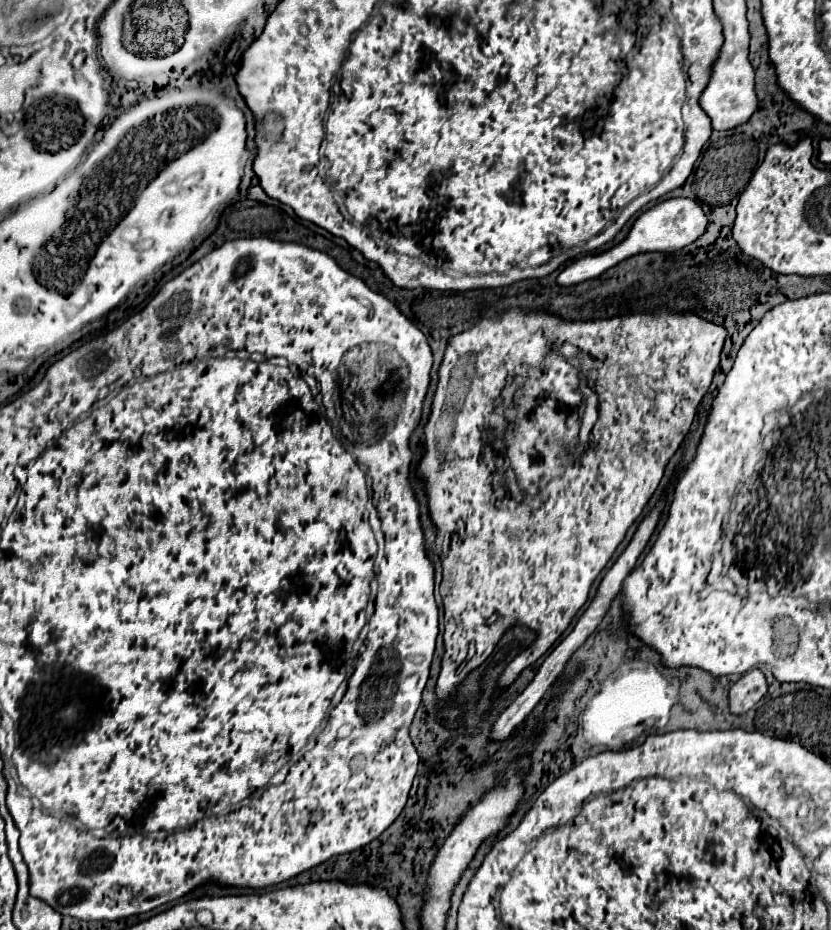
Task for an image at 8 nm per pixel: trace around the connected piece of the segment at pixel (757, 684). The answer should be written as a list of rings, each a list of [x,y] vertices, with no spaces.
[[[759,668],[745,672],[729,690],[731,712],[735,714],[747,712],[757,704],[757,700],[761,700],[761,696],[765,696],[765,692],[767,692],[765,674]]]

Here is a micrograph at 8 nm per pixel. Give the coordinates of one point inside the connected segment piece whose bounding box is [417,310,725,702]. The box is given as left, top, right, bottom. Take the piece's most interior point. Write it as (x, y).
(533, 564)

